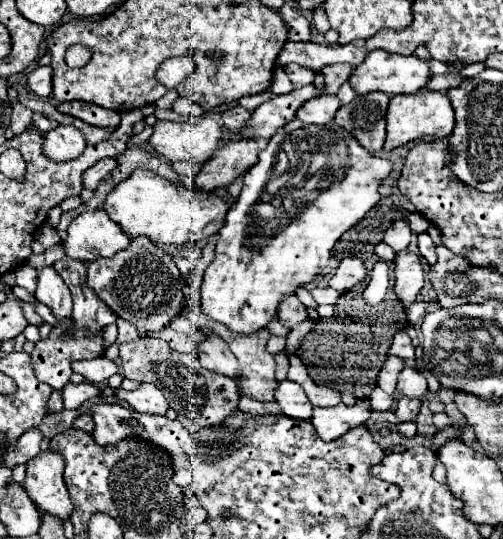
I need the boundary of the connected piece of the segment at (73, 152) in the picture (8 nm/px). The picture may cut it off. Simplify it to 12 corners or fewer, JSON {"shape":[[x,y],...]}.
{"shape":[[76,127],[44,135],[42,153],[54,163],[76,159],[86,141]]}

